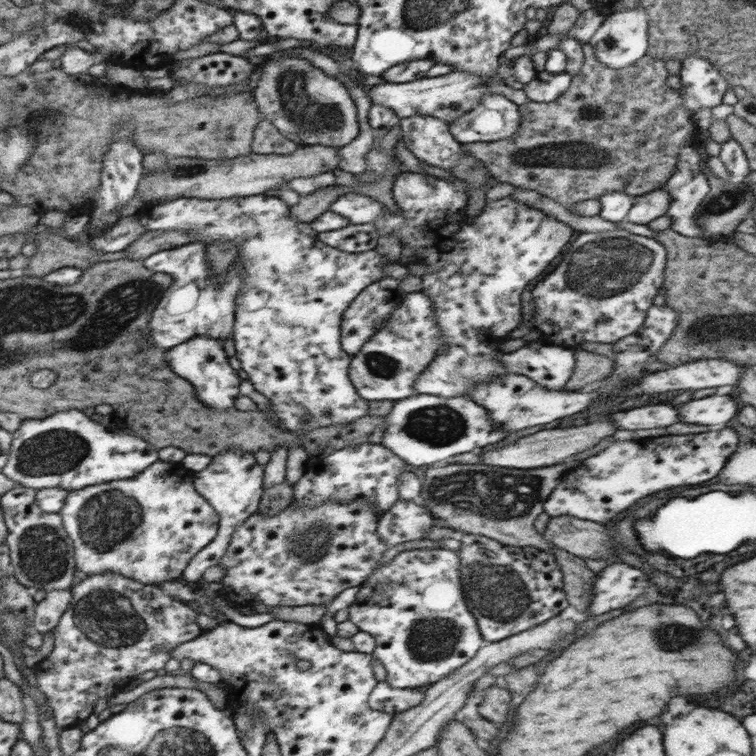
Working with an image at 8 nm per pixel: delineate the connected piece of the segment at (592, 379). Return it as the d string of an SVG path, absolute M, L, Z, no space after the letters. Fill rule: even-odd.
M576 351L576 370L563 390L583 390L604 380L613 372L613 359L586 351Z

